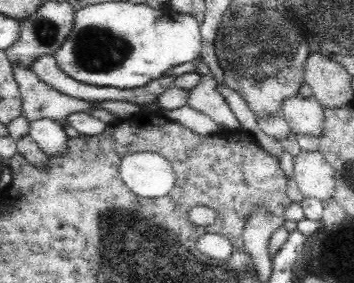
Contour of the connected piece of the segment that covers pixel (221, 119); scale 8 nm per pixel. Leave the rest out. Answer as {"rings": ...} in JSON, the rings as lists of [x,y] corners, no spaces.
{"rings":[[[202,76],[198,87],[189,91],[188,103],[190,107],[205,113],[214,120],[224,131],[240,127],[236,116],[228,107],[224,96],[218,92],[217,82],[210,77]]]}

